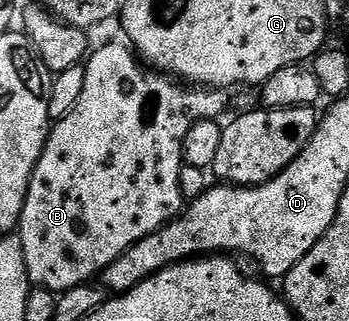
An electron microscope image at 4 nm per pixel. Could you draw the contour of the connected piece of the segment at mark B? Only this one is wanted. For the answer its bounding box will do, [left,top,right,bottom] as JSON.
[17,44,228,295]

